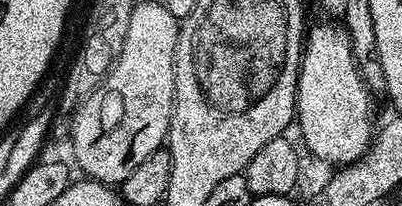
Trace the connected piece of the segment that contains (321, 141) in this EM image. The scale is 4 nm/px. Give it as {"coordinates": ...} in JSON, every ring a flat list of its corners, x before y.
{"coordinates":[[326,21,330,23,318,23,310,32,306,35,306,48,301,48,300,62,298,64,298,106,296,108,296,131,302,134,301,146,311,151,316,158,322,163,338,163,334,165,349,165,362,158,366,151,369,150,371,142,376,134,376,122,374,123,374,99,369,87,366,86,366,82,362,79,362,74,358,72,358,63,354,59,354,50,350,44,350,34,346,32,345,26,336,24,334,21]]}

